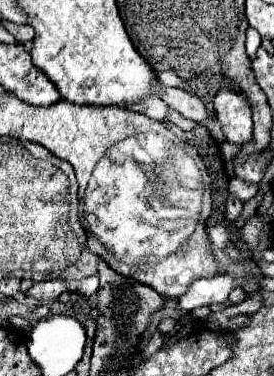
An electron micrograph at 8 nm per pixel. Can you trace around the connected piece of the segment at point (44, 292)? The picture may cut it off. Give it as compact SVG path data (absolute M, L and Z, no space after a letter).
M46 280L46 282L38 282L32 288L28 288L24 294L28 298L34 298L36 302L44 304L48 300L56 300L62 292L68 292L66 282L64 280Z

